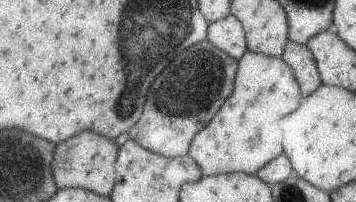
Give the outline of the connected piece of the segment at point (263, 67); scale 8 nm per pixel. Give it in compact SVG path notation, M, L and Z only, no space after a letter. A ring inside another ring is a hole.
M247 49L237 59L232 95L194 135L187 154L198 165L203 177L234 172L255 174L263 165L283 153L278 124L282 117L298 107L300 98L298 82L281 57L275 58Z

